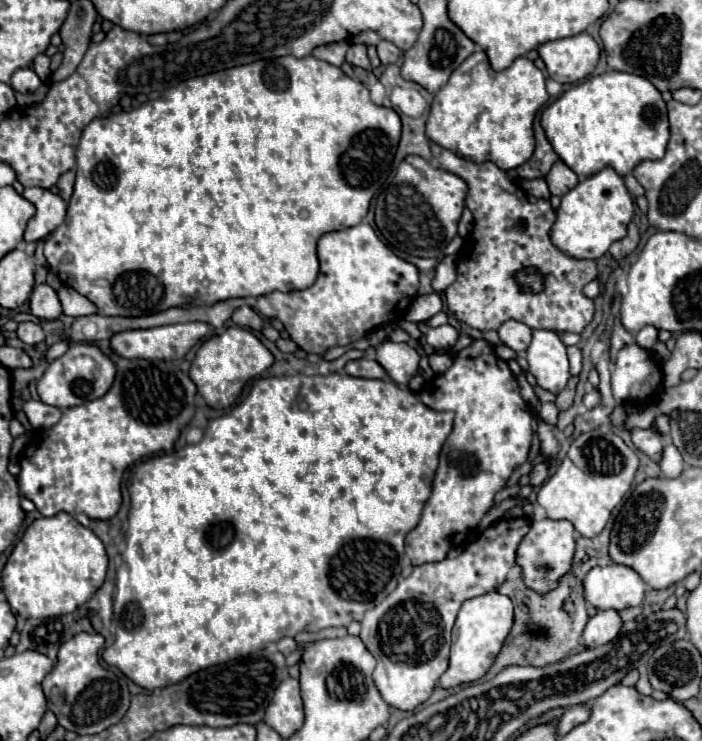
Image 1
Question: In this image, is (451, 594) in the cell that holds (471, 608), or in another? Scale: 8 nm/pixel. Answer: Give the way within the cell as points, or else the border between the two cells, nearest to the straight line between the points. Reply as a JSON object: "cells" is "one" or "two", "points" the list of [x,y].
{"cells":"two","points":[[438,681],[449,667],[451,632],[462,603],[466,599],[473,599],[490,591],[497,590]]}

